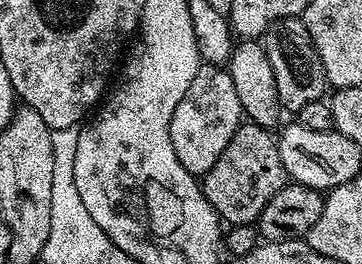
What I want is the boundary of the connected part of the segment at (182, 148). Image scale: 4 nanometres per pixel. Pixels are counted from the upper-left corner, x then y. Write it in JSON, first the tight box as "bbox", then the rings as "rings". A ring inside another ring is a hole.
{"bbox":[169,63,241,177],"rings":[[[202,63],[195,78],[191,78],[191,86],[187,86],[187,94],[179,98],[179,106],[175,106],[175,114],[169,123],[169,137],[175,158],[183,162],[192,176],[204,177],[211,166],[219,162],[219,154],[227,150],[227,142],[235,138],[241,123],[241,103],[239,94],[235,94],[235,82],[231,82],[231,74],[224,67]]]}

